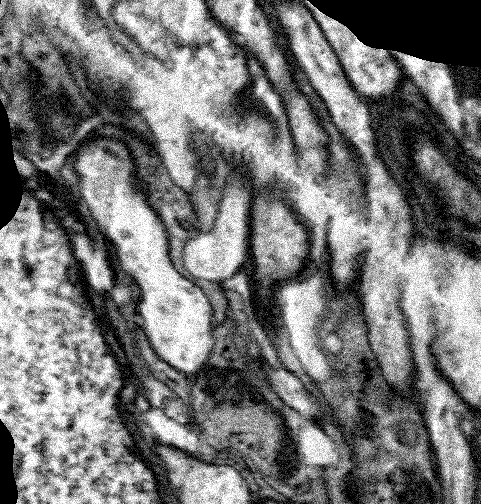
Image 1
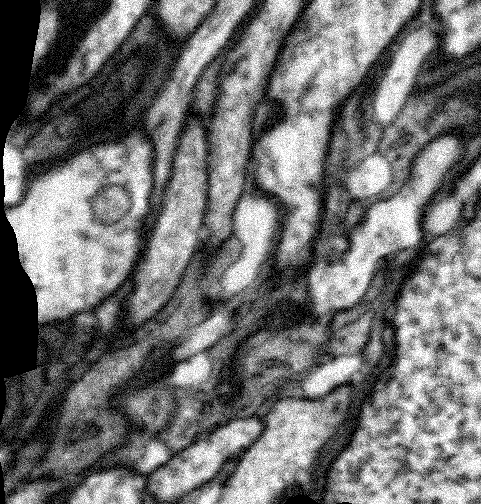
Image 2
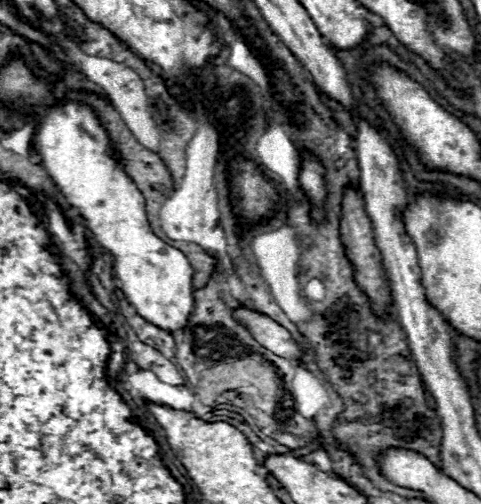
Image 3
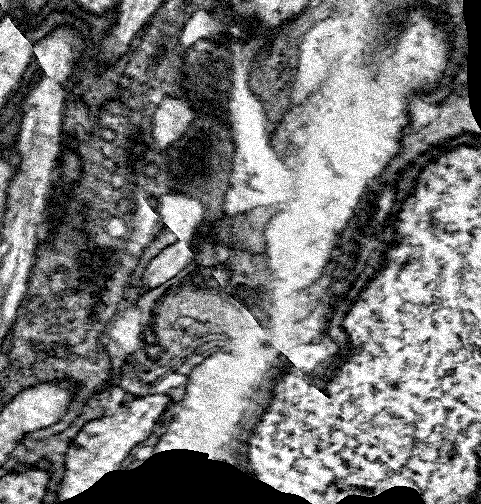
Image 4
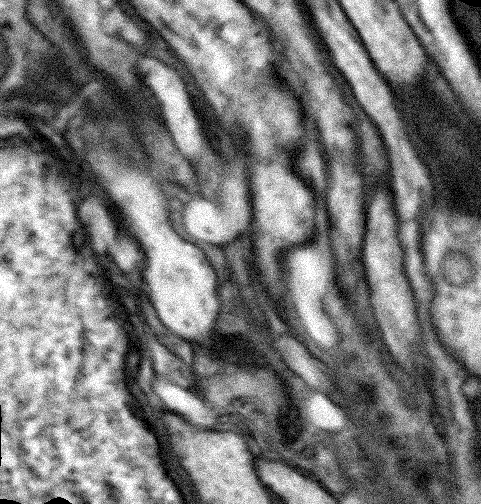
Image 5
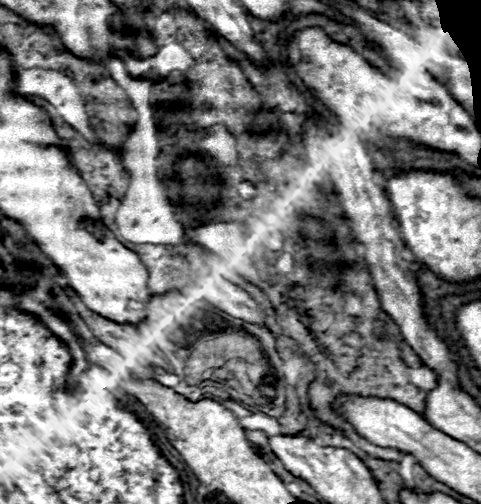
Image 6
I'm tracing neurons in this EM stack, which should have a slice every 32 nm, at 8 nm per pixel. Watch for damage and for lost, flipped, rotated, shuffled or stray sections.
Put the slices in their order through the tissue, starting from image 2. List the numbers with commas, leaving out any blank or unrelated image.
2, 5, 1, 3, 4, 6

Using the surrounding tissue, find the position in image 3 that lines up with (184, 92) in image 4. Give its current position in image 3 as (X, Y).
(261, 127)

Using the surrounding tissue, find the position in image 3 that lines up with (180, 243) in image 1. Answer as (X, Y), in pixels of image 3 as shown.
(153, 206)

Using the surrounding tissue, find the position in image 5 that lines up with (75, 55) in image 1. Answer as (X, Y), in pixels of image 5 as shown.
(76, 22)

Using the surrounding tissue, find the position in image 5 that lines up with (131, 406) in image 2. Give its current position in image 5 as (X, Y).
(384, 455)

